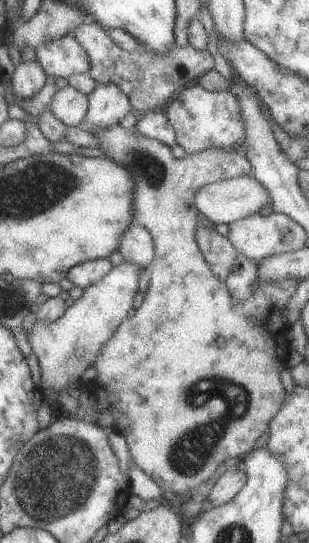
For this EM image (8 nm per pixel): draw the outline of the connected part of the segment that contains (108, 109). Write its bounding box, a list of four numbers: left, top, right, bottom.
[80,84,131,130]

